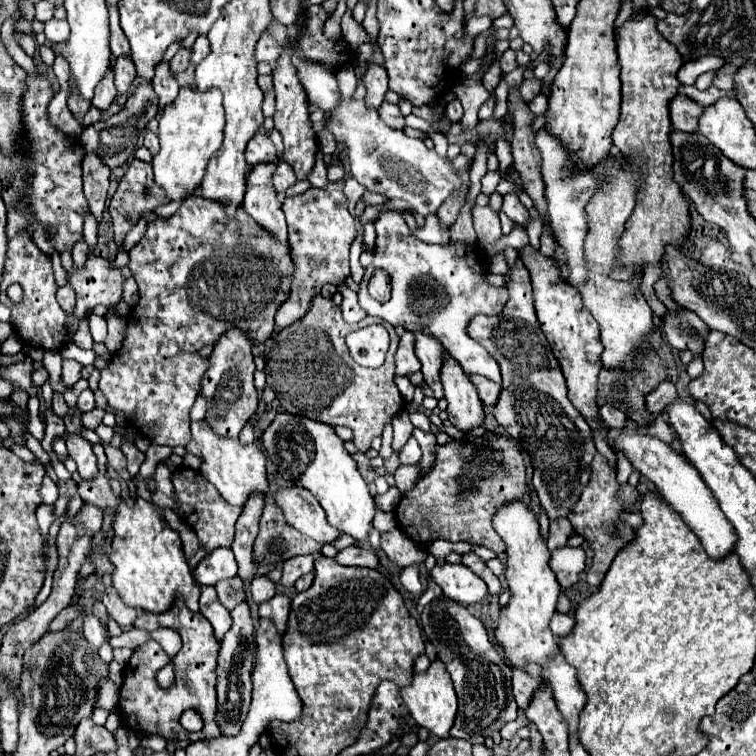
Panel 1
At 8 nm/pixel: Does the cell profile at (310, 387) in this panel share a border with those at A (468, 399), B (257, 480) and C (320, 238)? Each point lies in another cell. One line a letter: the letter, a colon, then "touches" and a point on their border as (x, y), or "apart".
A: apart
B: apart
C: touches (302, 317)

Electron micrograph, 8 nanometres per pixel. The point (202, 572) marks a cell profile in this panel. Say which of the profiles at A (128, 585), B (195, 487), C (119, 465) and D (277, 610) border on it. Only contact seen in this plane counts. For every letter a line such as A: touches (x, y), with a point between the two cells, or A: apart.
A: touches (194, 579)
B: touches (218, 547)
C: apart
D: apart

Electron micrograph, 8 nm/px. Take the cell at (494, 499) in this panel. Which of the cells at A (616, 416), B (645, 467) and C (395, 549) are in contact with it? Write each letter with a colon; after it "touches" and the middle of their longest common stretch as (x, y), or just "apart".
A: apart
B: apart
C: touches (409, 536)

